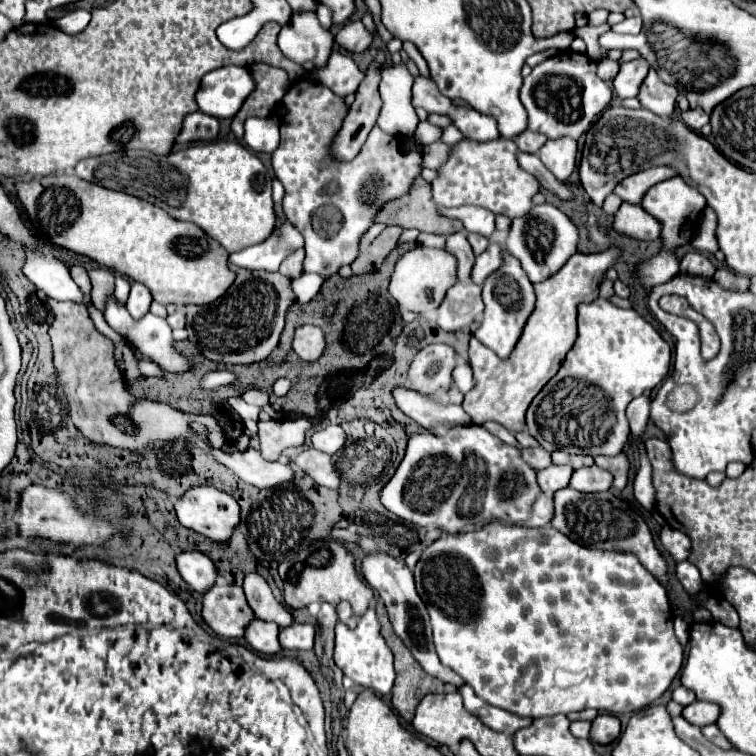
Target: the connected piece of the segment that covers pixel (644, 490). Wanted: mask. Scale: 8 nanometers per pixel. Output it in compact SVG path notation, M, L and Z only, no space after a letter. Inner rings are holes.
M638 444L640 448L640 470L636 474L636 480L634 480L634 496L636 500L646 508L646 510L652 510L654 508L654 488L652 488L652 482L650 482L650 462L644 454L644 444Z

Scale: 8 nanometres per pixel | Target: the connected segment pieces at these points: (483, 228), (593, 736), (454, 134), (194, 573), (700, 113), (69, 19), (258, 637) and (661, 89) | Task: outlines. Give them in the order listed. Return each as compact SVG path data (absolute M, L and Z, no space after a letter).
M438 206L438 214L444 218L456 218L464 224L464 228L468 232L476 232L486 238L490 238L494 232L494 214L490 214L490 210L486 210L486 208L476 208L476 206L442 208L442 206Z
M598 714L592 722L590 730L590 740L598 744L610 744L620 736L620 720L612 714Z
M446 126L446 128L442 128L442 136L440 136L440 140L444 142L444 144L456 144L456 142L460 142L464 136L460 134L460 130L456 128L456 126Z
M180 552L176 554L176 568L182 580L196 592L206 592L216 580L214 562L202 552Z
M690 108L690 110L682 112L682 120L684 120L684 124L686 124L688 128L692 128L692 130L698 132L704 124L710 122L710 116L708 116L702 108Z
M74 10L74 12L68 12L66 16L54 20L54 26L58 26L66 34L78 34L88 26L88 22L90 22L90 12Z
M254 618L254 622L250 622L250 626L246 626L246 642L260 654L276 654L280 652L280 644L278 644L278 626L274 622L262 622L258 618Z
M650 70L640 88L640 94L638 94L642 108L646 108L662 118L668 118L674 112L676 98L678 98L678 90L674 86L664 84L660 80L660 76L654 70Z

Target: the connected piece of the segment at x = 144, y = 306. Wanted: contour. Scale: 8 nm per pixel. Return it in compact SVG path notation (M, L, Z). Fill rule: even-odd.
M134 282L132 290L130 290L130 296L128 296L128 302L126 302L126 308L128 308L130 316L132 318L142 318L150 310L150 304L152 304L152 296L150 296L148 288L144 284Z

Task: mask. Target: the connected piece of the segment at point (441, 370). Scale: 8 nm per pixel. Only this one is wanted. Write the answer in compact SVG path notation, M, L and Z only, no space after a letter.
M430 344L422 348L414 362L410 364L410 388L420 394L436 394L438 390L448 390L452 384L454 370L454 348L446 344Z

